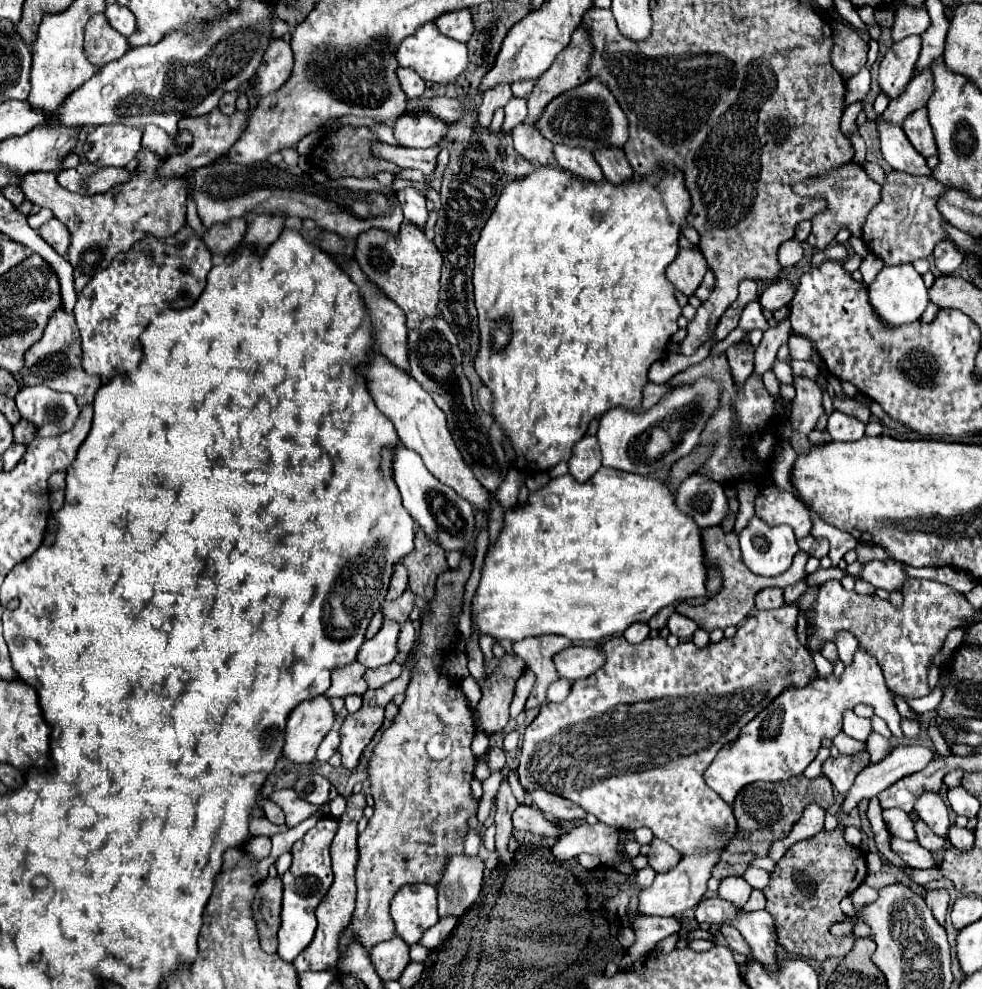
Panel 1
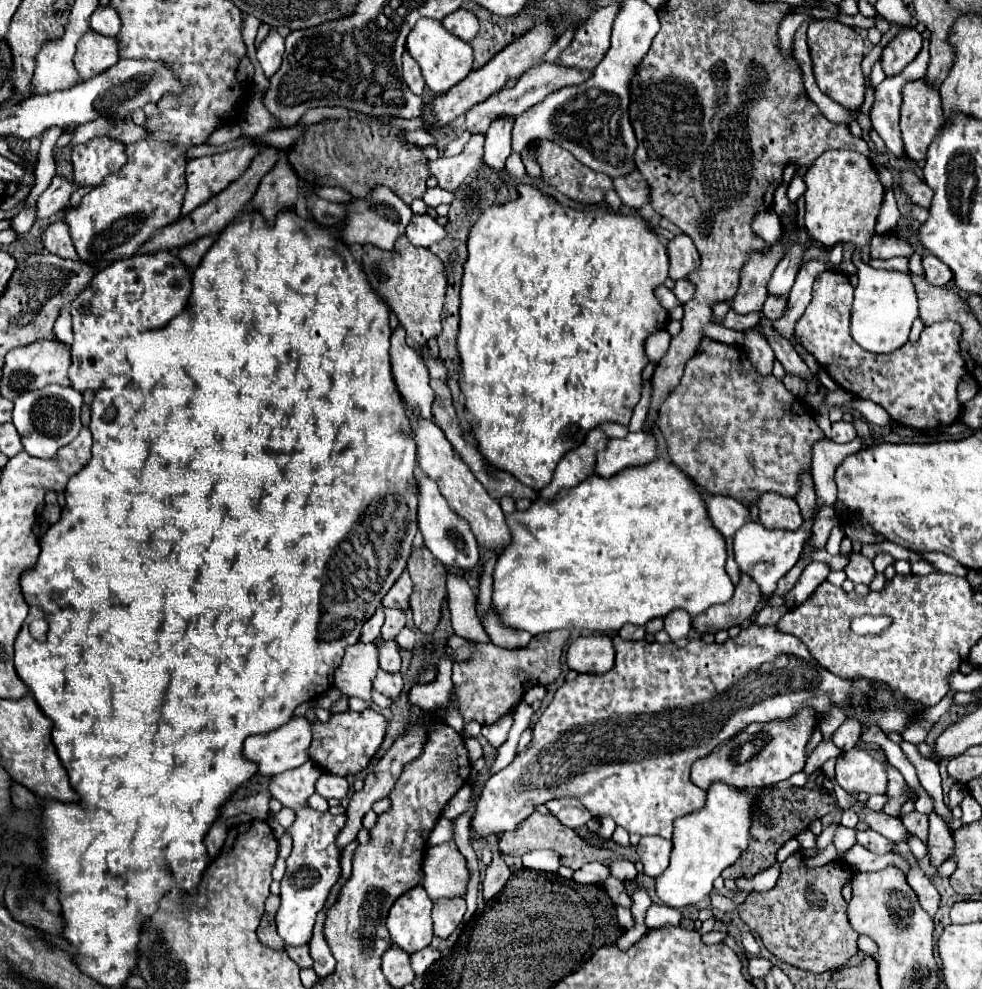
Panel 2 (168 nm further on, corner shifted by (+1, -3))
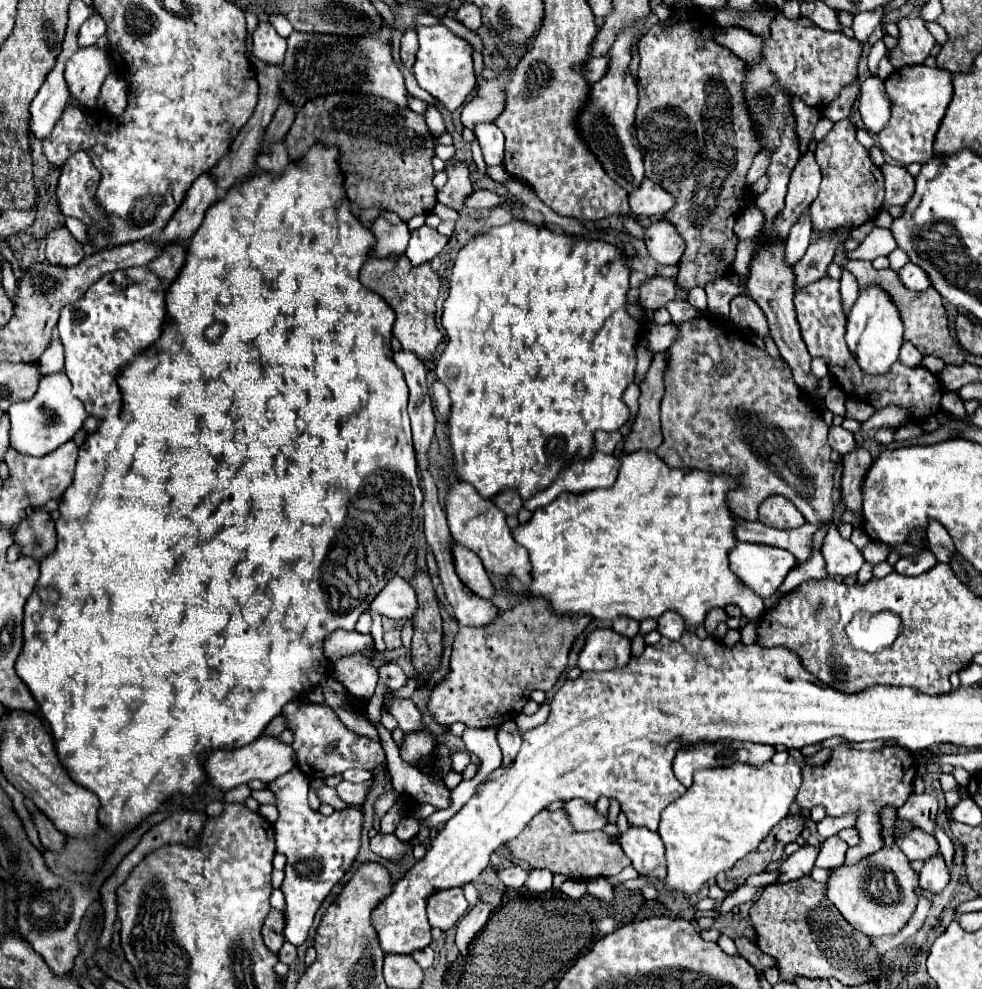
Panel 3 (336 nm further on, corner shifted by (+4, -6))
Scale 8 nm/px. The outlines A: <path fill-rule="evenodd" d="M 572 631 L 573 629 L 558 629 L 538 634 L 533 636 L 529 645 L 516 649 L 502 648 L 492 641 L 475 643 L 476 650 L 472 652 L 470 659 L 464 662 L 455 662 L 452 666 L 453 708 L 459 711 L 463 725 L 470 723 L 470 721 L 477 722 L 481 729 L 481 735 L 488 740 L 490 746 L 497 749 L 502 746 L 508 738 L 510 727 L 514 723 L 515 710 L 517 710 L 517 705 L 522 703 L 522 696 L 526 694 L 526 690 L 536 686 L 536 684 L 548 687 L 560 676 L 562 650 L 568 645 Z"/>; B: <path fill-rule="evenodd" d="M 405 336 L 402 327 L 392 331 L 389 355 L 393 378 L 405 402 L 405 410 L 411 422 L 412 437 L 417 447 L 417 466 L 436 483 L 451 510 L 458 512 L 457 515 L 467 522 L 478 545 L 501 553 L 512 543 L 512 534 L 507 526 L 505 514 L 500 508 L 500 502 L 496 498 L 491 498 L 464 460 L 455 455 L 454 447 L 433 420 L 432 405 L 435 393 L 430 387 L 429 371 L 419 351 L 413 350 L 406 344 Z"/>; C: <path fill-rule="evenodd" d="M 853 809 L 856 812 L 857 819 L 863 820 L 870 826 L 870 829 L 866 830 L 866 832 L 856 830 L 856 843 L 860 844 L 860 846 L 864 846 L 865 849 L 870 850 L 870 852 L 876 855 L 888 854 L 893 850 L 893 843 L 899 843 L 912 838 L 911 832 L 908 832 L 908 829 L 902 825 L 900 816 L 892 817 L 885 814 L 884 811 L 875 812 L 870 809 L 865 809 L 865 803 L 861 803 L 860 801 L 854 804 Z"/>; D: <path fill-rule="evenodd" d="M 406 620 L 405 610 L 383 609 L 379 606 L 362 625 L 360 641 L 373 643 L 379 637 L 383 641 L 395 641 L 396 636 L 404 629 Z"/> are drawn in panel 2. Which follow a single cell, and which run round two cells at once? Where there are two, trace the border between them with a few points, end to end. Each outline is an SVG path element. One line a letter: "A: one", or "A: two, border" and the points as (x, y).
A: two, border (516, 707), (491, 724), (480, 726)
B: two, border (406, 407), (409, 407), (420, 417), (432, 419)
C: two, border (870, 829), (874, 829), (892, 843)
D: two, border (384, 609), (384, 620), (380, 628), (381, 636)

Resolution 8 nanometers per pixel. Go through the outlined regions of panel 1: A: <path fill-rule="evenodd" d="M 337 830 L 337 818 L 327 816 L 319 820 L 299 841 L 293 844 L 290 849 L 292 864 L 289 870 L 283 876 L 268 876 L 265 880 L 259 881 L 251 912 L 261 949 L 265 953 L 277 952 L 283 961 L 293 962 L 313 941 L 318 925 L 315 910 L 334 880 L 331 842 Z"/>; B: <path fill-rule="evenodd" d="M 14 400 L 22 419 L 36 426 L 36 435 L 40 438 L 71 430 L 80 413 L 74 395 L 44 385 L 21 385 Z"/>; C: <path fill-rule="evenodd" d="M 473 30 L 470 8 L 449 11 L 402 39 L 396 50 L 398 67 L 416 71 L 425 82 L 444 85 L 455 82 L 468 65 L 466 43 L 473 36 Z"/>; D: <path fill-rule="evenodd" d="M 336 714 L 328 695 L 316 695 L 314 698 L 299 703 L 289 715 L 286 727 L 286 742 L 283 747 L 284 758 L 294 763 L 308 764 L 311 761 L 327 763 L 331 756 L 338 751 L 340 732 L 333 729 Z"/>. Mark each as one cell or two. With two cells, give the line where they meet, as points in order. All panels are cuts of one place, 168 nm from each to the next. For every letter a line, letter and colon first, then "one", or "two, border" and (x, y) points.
A: two, border (282, 876), (283, 891), (276, 951)
B: one
C: two, border (431, 22), (443, 34), (465, 43)
D: two, border (333, 729), (320, 741), (314, 755), (315, 759)

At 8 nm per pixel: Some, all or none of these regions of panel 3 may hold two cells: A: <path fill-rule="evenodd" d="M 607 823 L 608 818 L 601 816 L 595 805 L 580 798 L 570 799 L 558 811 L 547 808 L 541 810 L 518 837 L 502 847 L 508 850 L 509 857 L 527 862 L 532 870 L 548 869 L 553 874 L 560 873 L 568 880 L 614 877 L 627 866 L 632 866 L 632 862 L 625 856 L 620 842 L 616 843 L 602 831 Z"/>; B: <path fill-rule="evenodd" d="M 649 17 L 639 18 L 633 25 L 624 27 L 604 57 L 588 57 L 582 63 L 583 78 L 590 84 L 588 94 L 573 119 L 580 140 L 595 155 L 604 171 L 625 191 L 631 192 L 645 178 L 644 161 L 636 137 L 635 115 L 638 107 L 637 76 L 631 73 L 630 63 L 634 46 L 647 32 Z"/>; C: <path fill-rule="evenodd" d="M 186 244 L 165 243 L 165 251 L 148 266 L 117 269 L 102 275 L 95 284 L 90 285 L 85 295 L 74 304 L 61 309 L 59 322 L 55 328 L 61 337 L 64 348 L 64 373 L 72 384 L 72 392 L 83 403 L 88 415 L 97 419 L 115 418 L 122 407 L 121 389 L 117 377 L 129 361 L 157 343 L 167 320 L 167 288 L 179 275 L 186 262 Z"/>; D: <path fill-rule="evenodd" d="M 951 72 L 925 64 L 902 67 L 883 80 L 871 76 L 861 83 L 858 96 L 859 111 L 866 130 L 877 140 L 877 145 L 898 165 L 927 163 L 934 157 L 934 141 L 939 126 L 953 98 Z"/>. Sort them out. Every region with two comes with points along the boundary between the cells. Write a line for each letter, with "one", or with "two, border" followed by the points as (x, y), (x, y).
A: two, border (563, 808), (566, 819), (579, 831), (601, 830)
B: two, border (606, 55), (606, 70), (598, 80), (590, 84)
C: two, border (148, 266), (150, 270), (157, 273), (168, 284)
D: two, border (885, 80), (883, 87), (891, 103), (890, 116), (876, 137)

